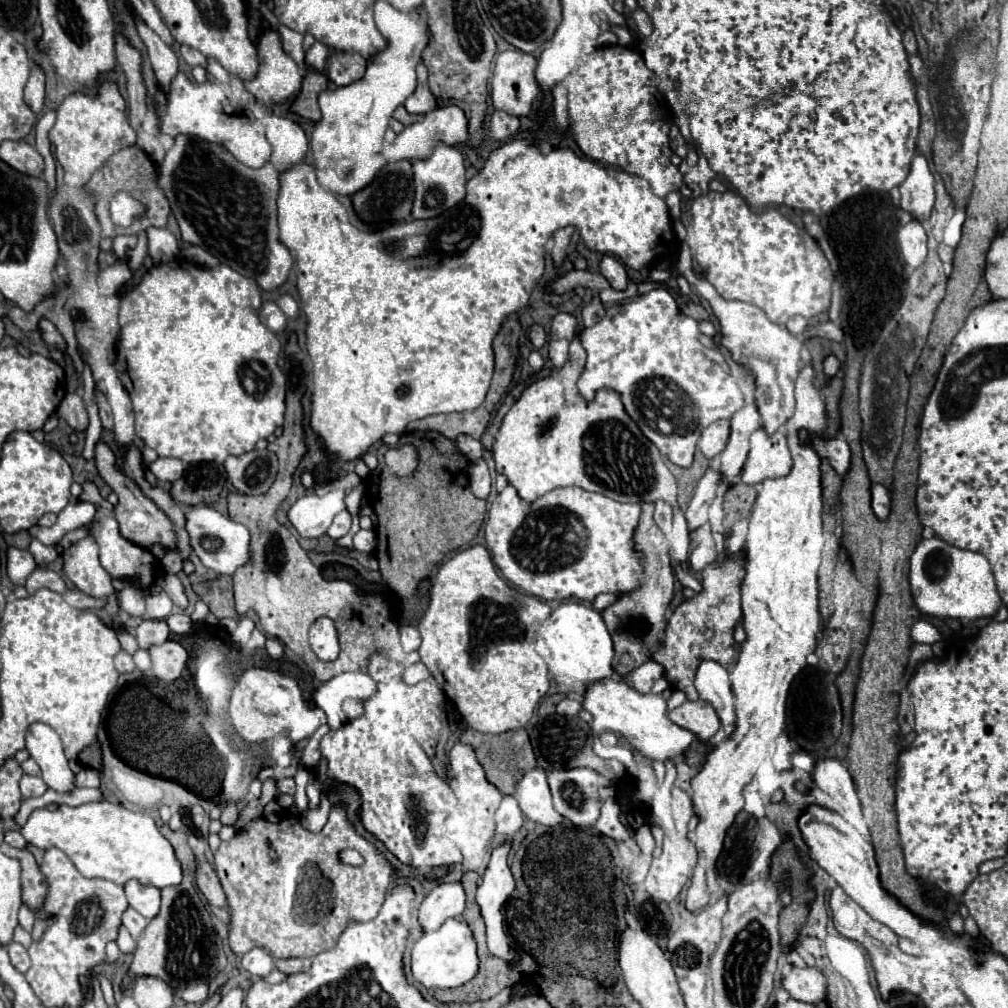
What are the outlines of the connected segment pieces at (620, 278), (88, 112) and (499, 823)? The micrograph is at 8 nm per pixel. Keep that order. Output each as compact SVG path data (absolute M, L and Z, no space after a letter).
M603 256L599 268L601 268L601 274L607 278L607 282L615 290L625 290L625 286L627 286L627 272L625 272L625 266L617 258Z
M105 80L93 98L83 92L73 92L61 102L57 120L49 130L49 142L55 144L55 158L65 170L65 184L87 184L91 174L101 168L111 154L135 144L135 130L131 128L125 110L125 98L111 80Z
M503 796L503 802L495 814L495 826L497 832L503 836L513 836L523 824L523 812L517 806L517 800L513 796Z

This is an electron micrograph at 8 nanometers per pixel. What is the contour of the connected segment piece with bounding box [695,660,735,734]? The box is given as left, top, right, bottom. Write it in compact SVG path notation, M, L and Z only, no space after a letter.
M701 660L695 672L695 688L701 700L707 700L715 706L725 734L733 730L735 708L733 708L733 690L729 684L727 670L713 660Z

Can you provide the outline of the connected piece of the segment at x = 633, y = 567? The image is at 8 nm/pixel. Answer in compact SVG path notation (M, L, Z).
M507 486L491 502L485 520L485 542L495 566L517 588L543 600L591 602L601 592L629 592L643 578L645 558L633 550L633 532L639 520L639 504L621 504L603 494L575 486L555 488L535 502L521 502L517 490Z

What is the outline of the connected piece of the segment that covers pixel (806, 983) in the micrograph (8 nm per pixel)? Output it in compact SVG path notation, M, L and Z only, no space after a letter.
M793 968L785 978L783 978L783 988L801 1002L817 1004L825 998L827 992L827 980L817 968Z

